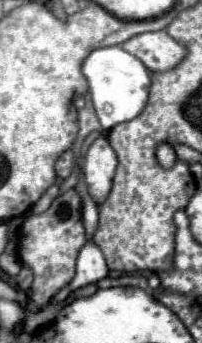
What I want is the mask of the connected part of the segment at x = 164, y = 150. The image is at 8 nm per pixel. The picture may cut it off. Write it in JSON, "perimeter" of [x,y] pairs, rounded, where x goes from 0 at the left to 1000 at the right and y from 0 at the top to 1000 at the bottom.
{"perimeter":[[[827,417],[787,423],[787,429],[777,429],[777,469],[787,469],[787,481],[797,481],[807,493],[847,493],[847,487],[876,475],[876,452],[866,452],[856,429],[827,423]]]}

